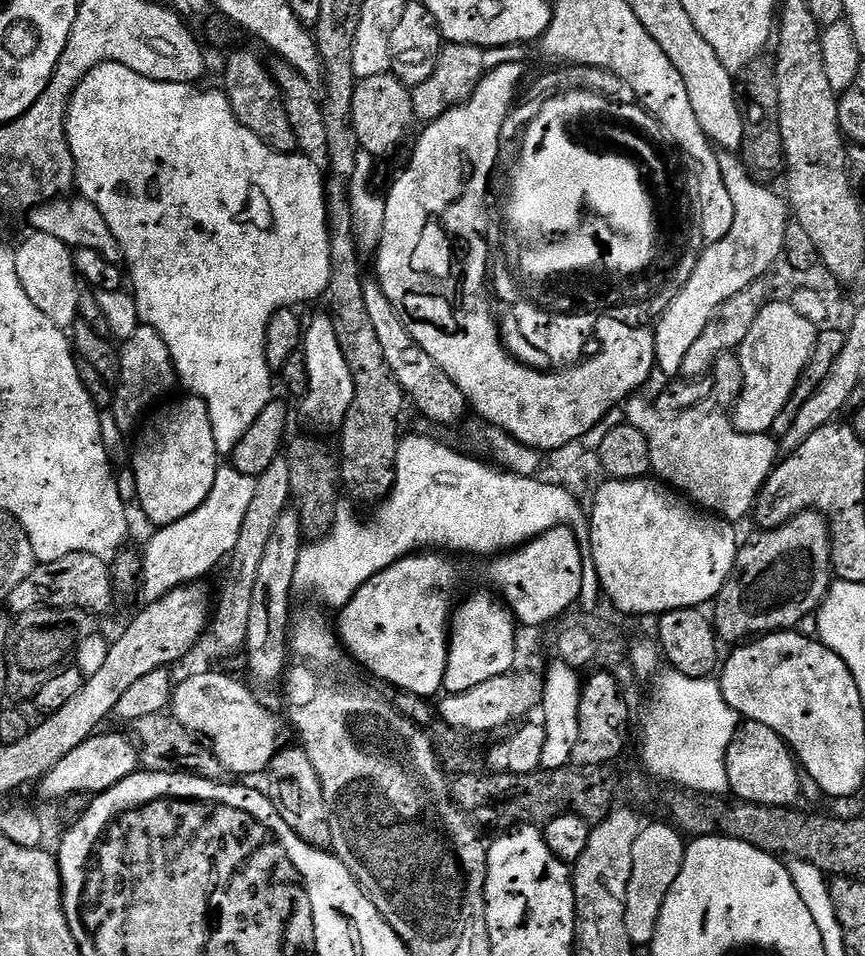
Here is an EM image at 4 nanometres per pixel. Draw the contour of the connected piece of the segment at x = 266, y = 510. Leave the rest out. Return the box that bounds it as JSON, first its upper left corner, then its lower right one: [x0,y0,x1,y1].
[210,458,292,652]

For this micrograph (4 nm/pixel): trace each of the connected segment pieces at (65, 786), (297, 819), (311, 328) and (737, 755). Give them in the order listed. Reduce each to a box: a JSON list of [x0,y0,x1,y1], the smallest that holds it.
[[42,732,140,802],[266,747,332,849],[300,312,354,430],[724,720,802,808]]

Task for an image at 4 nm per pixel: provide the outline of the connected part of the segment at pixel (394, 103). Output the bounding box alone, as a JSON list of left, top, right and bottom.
[352,72,414,158]

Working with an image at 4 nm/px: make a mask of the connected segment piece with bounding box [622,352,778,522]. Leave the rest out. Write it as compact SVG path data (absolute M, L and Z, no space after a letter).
M727 352L717 358L714 369L715 376L716 380L714 379L707 398L701 404L695 404L684 412L672 415L662 414L649 401L647 404L644 400L636 400L640 398L632 398L623 405L623 419L630 426L634 426L634 430L640 430L643 437L646 438L646 443L650 446L652 472L655 475L660 475L661 477L657 477L667 487L683 494L693 505L729 522L737 522L736 520L742 519L747 512L749 515L755 509L756 496L778 463L778 455L776 456L778 444L771 435L742 434L732 425L730 413L736 400L740 397L740 391L744 385L740 357L736 352Z

